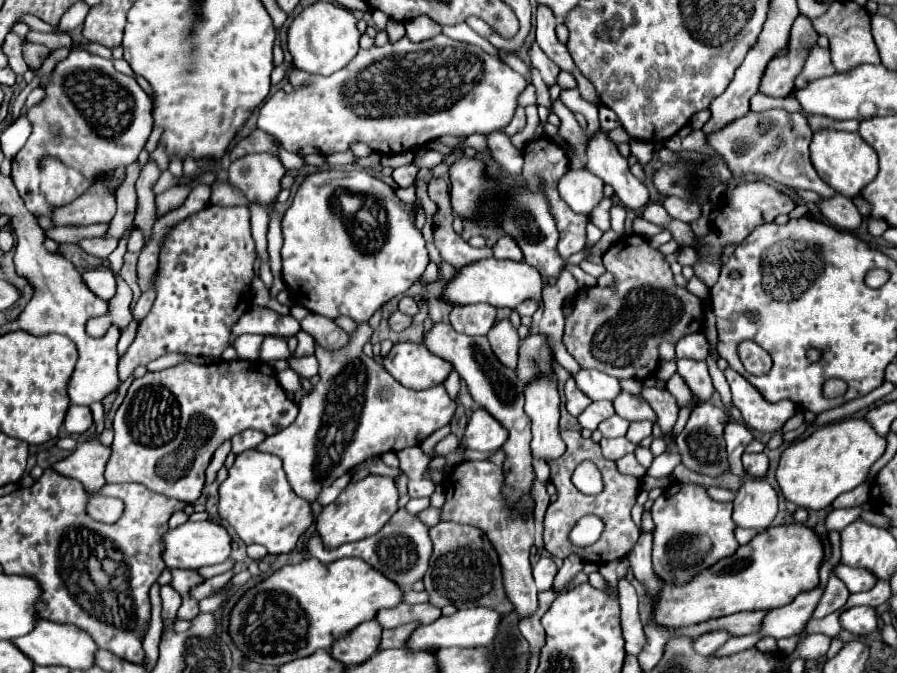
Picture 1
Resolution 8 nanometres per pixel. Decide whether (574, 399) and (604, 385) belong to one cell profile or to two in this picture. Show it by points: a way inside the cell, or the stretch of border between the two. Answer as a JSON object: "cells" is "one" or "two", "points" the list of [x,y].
{"cells":"two","points":[[574,376],[574,380],[576,381],[577,387],[583,393],[585,393],[585,395],[589,397],[589,399],[592,402]]}

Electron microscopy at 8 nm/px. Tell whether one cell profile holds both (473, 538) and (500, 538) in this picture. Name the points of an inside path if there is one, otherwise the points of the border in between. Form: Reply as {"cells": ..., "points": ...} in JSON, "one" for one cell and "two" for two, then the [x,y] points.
{"cells":"two","points":[[442,521],[452,521],[454,524],[470,525],[481,529],[488,542],[497,552],[501,564],[503,587],[509,601],[513,604],[514,610]]}

